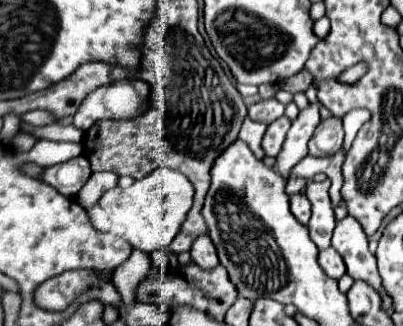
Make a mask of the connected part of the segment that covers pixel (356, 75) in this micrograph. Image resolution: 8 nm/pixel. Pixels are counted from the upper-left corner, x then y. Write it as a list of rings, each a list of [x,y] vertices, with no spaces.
[[[359,61],[359,63],[351,65],[347,71],[343,71],[343,73],[337,77],[337,81],[339,81],[339,83],[345,83],[345,85],[355,85],[355,83],[363,77],[365,71],[367,71],[367,63],[365,63],[365,61]]]

